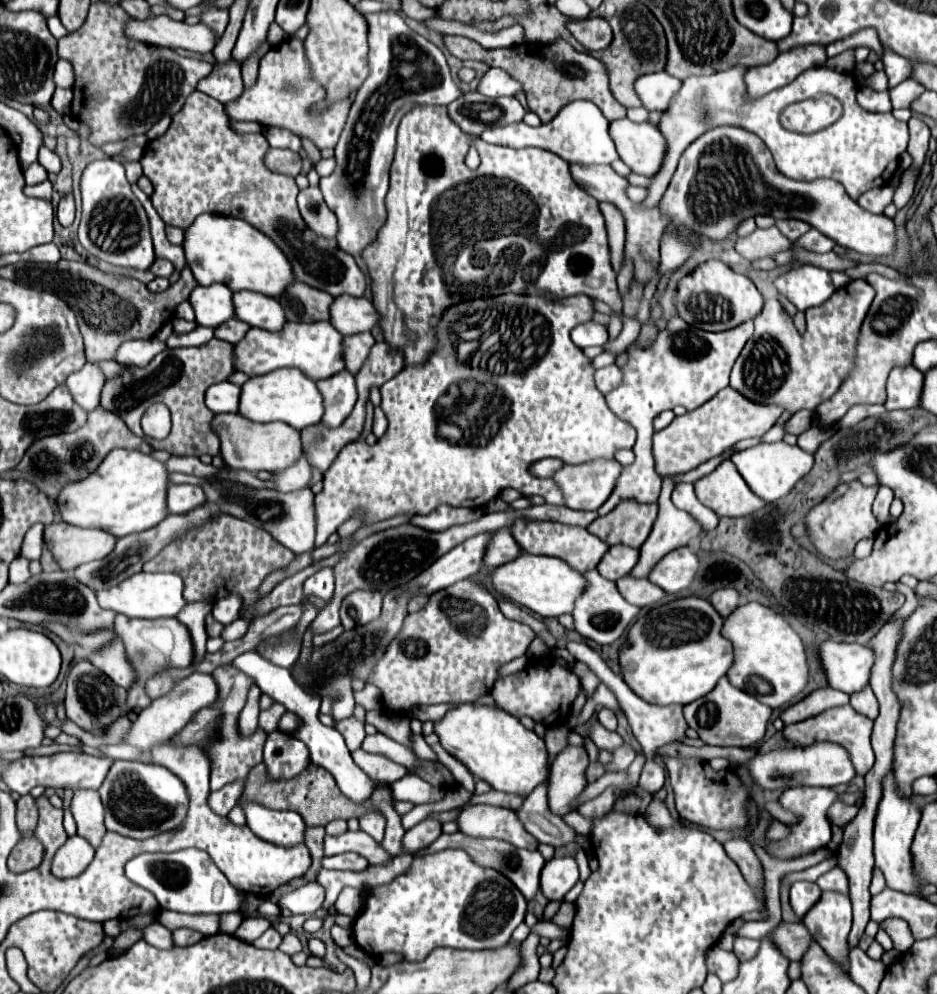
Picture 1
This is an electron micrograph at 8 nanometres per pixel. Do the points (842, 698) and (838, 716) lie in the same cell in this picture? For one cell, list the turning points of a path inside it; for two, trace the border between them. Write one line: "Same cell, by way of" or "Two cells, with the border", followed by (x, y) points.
Two cells, with the border (785, 724), (798, 723), (798, 721), (804, 721), (808, 717), (823, 713), (826, 709), (849, 704)

